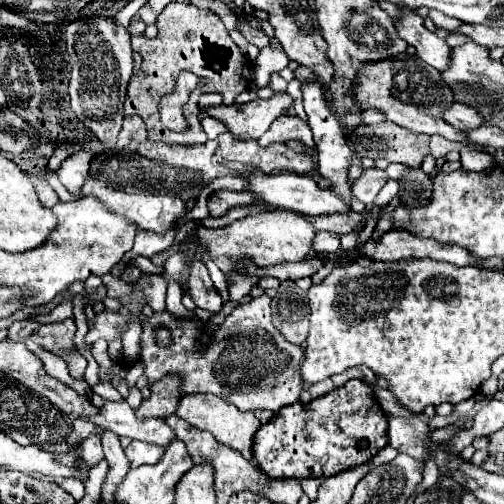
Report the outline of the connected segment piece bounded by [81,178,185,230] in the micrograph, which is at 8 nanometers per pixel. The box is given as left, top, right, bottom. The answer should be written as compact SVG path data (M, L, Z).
M89 178L85 186L81 188L81 196L93 196L99 198L111 212L123 214L123 218L133 218L133 222L139 228L147 230L167 230L171 228L179 218L185 218L185 202L177 196L155 196L155 194L125 194L121 190L109 188L105 180Z

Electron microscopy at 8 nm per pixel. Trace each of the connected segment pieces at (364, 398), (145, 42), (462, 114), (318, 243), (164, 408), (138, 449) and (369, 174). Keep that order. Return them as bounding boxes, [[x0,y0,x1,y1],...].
[[253,380,387,480],[125,2,251,144],[443,104,483,130],[313,232,341,252],[135,376,179,418],[125,440,165,468],[353,168,387,206]]

